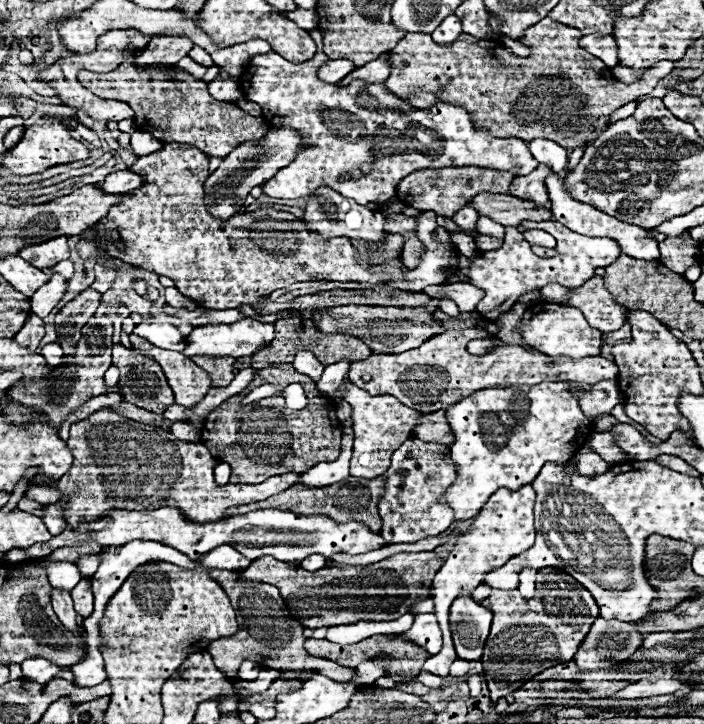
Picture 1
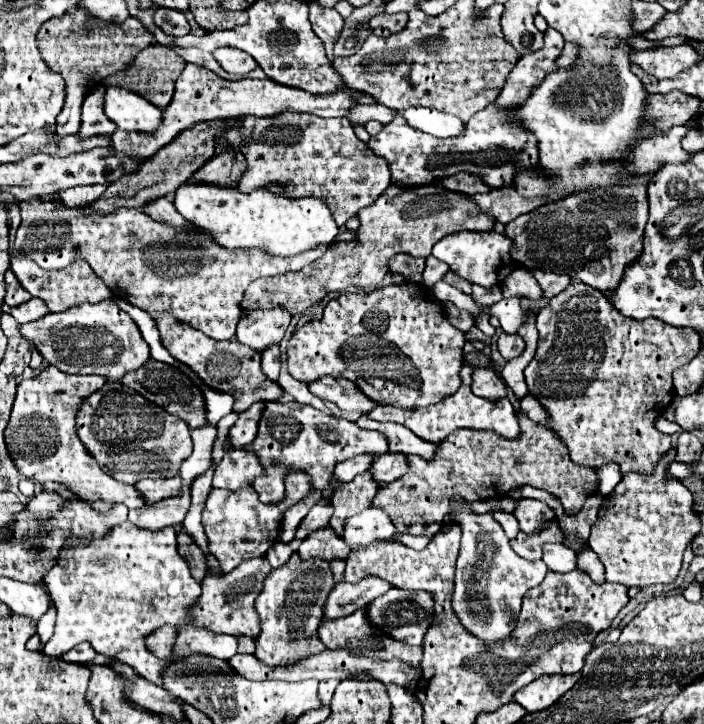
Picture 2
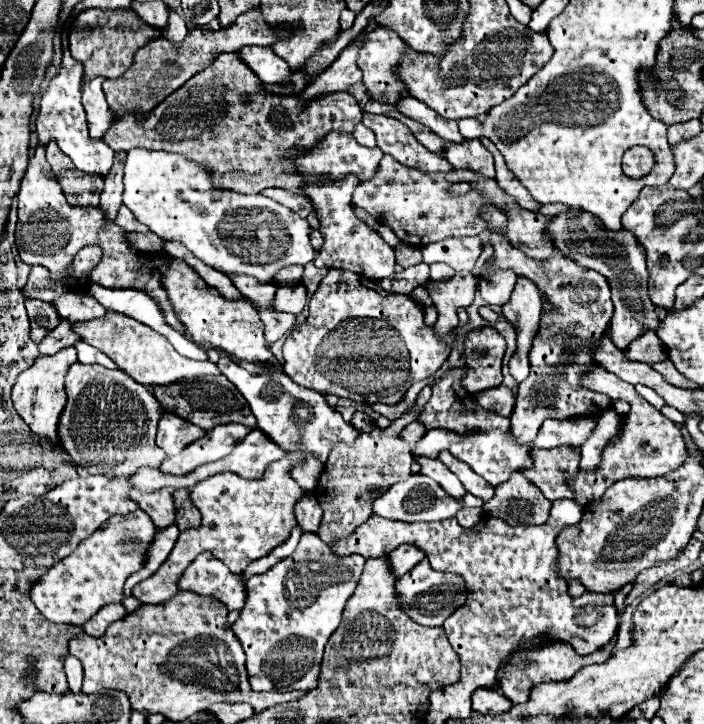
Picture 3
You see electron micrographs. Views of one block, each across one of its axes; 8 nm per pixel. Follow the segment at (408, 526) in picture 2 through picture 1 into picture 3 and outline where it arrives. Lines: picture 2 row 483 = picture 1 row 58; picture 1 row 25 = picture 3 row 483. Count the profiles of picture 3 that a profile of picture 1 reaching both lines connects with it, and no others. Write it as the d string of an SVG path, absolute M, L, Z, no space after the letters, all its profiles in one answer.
M562 446L552 450L532 450L534 466L530 470L530 480L542 490L542 494L548 500L558 498L572 498L574 494L566 486L562 470L568 474L574 474L578 470L580 462L580 448L574 446Z

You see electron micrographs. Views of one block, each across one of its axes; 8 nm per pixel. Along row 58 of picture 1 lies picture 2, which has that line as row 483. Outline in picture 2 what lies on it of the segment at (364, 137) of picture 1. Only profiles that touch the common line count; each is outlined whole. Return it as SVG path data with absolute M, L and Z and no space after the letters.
M266 402L264 414L262 414L262 420L258 426L258 434L248 446L244 446L244 450L254 452L258 456L260 464L266 468L264 476L258 476L252 484L254 490L258 492L260 502L264 502L264 504L278 504L284 500L284 494L286 494L284 478L288 472L300 470L300 472L306 472L310 476L312 488L310 488L308 496L302 498L300 502L296 502L294 506L290 506L282 516L278 540L288 544L294 540L298 524L308 514L308 510L318 502L320 490L328 484L334 466L342 460L354 458L358 454L372 454L372 456L386 454L388 442L386 442L384 434L380 434L380 432L362 430L354 422L328 416L312 406L306 406L306 404Z

